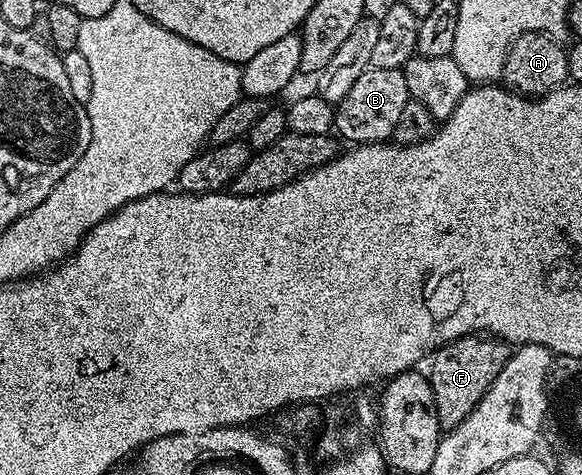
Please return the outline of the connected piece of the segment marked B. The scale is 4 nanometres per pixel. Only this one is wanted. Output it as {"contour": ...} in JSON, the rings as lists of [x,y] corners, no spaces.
{"contour":[[[366,68],[364,74],[360,74],[360,78],[352,82],[348,94],[344,94],[342,101],[335,107],[333,131],[343,141],[350,140],[346,142],[354,146],[389,141],[396,130],[396,122],[400,122],[400,114],[410,99],[406,73],[403,69]]]}

